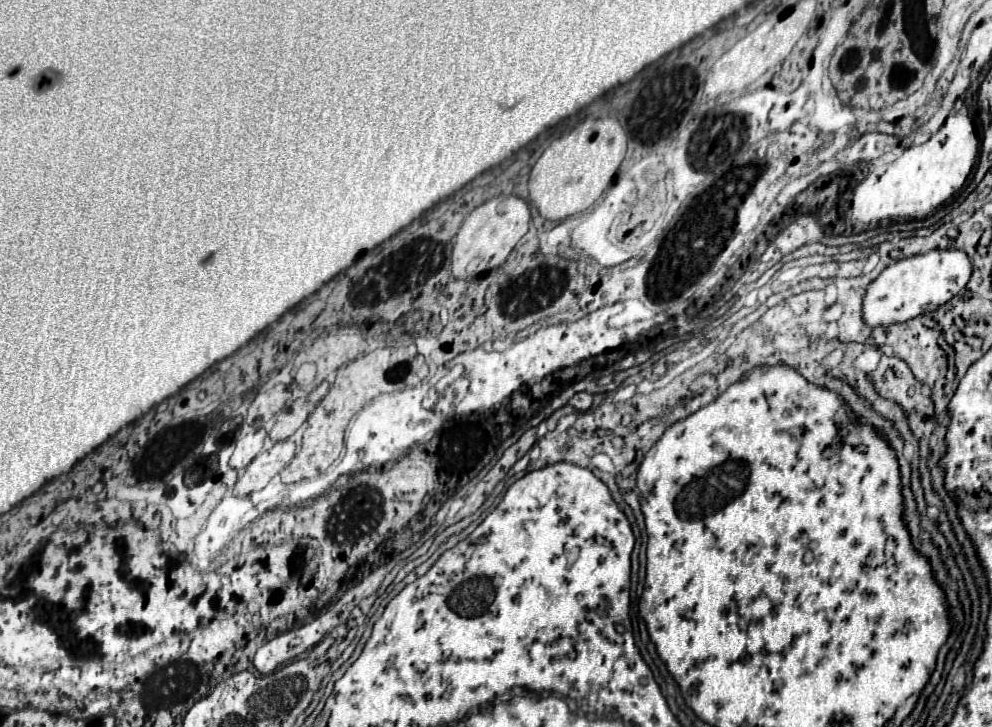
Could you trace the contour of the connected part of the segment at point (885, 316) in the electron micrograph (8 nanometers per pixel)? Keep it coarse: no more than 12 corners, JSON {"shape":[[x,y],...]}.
{"shape":[[932,249],[886,267],[868,287],[864,321],[934,311],[972,277],[962,249]]}

